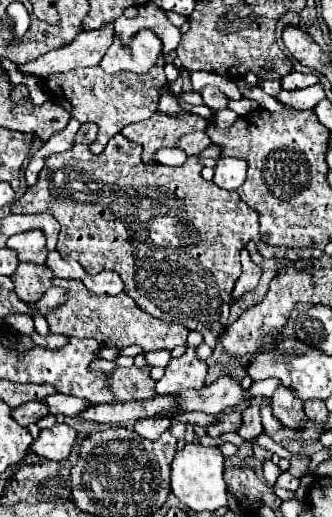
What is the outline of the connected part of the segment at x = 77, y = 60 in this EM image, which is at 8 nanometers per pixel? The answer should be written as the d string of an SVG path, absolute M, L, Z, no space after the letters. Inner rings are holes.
M113 22L99 28L99 30L81 32L69 46L59 48L59 50L51 50L45 56L37 58L35 62L19 64L17 68L21 72L29 72L33 76L47 78L47 74L55 74L55 72L97 66L101 62L103 54L107 52L107 48L111 46L113 34L115 34Z

